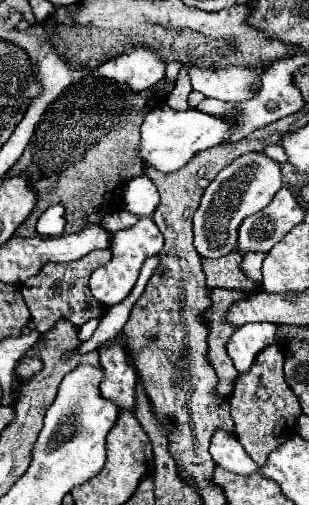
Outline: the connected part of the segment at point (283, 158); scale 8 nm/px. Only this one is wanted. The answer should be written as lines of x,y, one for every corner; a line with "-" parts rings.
269,144
265,147
264,154
279,163
287,162
287,155
281,146

